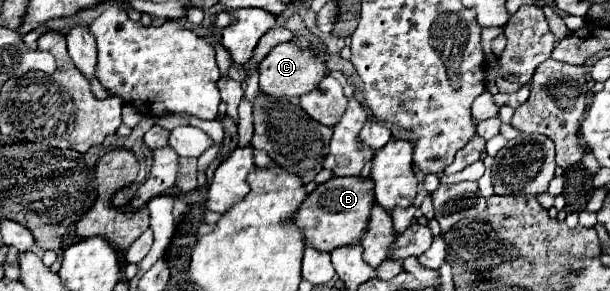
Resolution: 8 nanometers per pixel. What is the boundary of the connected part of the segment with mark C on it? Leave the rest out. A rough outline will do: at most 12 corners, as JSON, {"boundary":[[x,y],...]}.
{"boundary":[[292,42],[260,62],[270,96],[304,96],[328,76],[324,54]]}

